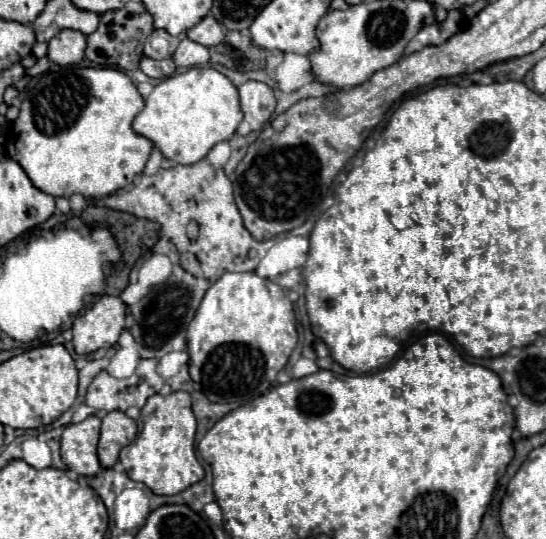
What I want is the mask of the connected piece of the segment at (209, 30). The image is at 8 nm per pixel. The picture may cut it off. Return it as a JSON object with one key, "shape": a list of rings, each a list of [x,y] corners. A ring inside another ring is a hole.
{"shape":[[[205,16],[197,26],[187,30],[187,38],[197,44],[203,44],[207,48],[217,46],[225,38],[225,28],[213,16]]]}

